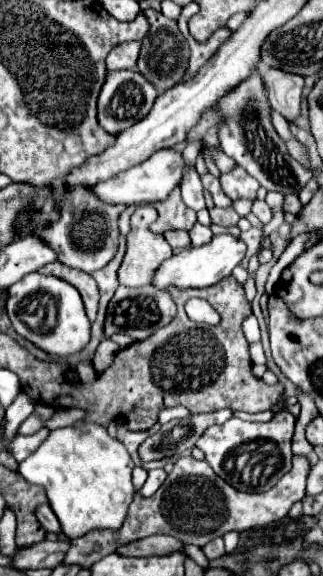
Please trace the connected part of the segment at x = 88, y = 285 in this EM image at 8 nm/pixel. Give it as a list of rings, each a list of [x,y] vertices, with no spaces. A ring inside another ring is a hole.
[[[60,261],[56,263],[48,263],[40,269],[40,273],[46,273],[46,275],[54,275],[54,277],[60,277],[64,281],[68,281],[70,285],[74,285],[78,289],[78,293],[82,295],[82,301],[84,301],[84,307],[86,307],[86,315],[90,321],[96,319],[96,309],[98,309],[98,287],[96,287],[96,281],[92,279],[92,275],[80,271],[80,269],[72,269],[72,267],[64,267]]]

